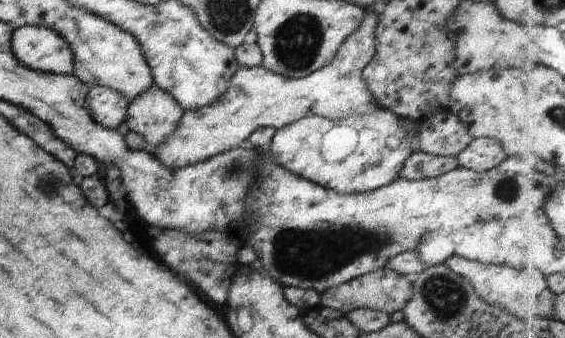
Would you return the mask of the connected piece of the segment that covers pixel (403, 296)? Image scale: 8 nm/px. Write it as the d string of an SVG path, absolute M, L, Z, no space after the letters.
M384 266L371 273L353 278L341 285L330 287L320 294L318 306L326 309L334 309L347 315L354 309L372 309L384 311L391 315L397 310L402 310L411 299L413 288L411 282L398 272Z

